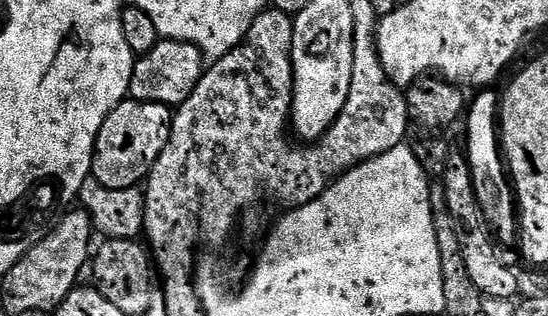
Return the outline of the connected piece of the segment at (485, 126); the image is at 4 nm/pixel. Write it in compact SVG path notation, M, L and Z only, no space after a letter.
M492 89L479 92L476 100L471 100L466 111L468 119L468 151L466 158L472 170L472 180L480 209L491 234L501 244L515 244L518 239L518 207L514 202L514 188L502 158L502 143L498 138L498 95Z

